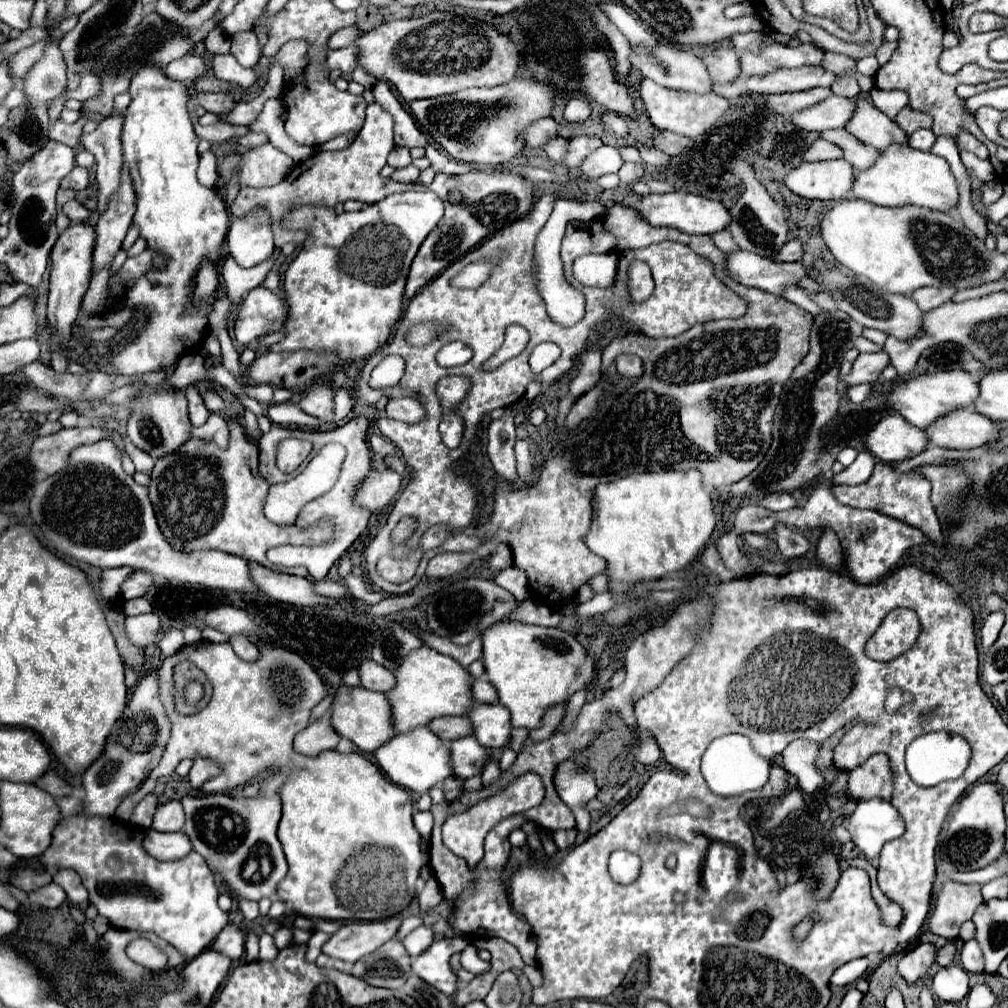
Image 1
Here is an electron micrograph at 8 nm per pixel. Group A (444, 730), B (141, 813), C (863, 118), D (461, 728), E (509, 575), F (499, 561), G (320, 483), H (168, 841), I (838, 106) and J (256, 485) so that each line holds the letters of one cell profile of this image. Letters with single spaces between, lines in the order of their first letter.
A D
B
C
E
F
G
H
I
J

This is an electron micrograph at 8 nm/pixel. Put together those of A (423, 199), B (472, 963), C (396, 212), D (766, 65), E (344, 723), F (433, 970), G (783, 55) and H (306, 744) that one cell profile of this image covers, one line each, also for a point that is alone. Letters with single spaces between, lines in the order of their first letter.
A C
B
D G
E
F
H

